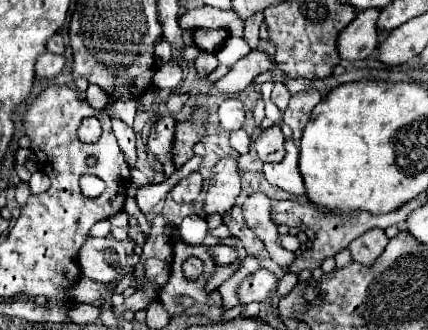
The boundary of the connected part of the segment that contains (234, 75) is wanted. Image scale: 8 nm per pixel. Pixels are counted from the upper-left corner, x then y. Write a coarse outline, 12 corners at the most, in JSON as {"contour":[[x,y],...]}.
{"contour":[[252,50],[214,86],[220,94],[242,92],[258,74],[274,68],[268,54]]}

